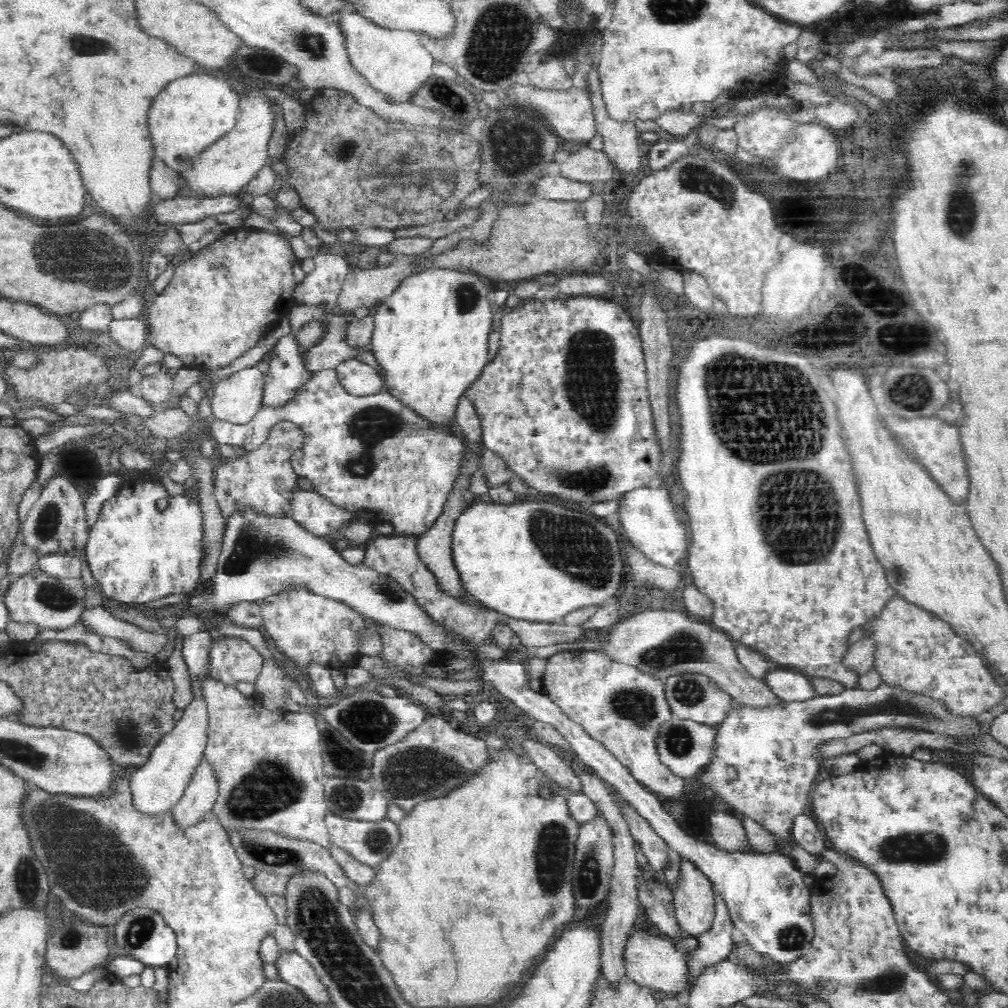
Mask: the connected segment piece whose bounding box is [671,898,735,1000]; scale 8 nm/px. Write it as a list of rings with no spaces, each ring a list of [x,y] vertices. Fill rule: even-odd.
[[[717,898],[712,927],[702,935],[695,936],[696,940],[698,940],[696,949],[684,955],[686,976],[682,980],[682,986],[678,990],[674,990],[672,997],[680,1000],[682,997],[689,996],[705,968],[715,965],[720,960],[729,958],[734,933],[735,927],[730,919],[728,909]]]

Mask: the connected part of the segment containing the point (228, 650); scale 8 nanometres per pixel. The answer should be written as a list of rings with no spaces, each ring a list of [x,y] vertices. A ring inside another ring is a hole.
[[[242,639],[215,642],[211,654],[211,678],[228,684],[255,684],[262,670],[261,654]]]

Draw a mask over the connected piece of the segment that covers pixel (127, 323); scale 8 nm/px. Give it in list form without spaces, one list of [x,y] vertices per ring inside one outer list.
[[[124,318],[124,320],[112,320],[107,327],[106,336],[112,339],[114,344],[129,352],[142,352],[148,344],[147,326],[143,321],[135,318]]]

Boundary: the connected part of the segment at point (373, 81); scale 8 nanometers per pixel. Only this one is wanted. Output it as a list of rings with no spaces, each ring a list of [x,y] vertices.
[[[340,13],[336,27],[344,37],[348,61],[371,89],[384,97],[388,105],[414,105],[417,92],[432,74],[433,56],[420,42],[417,32],[392,30],[378,26],[356,13]]]

